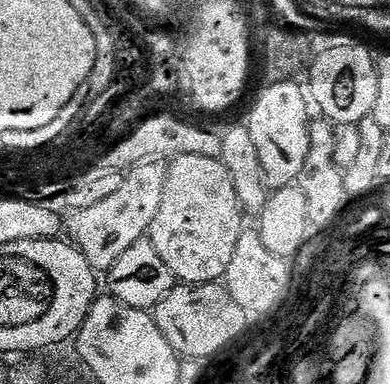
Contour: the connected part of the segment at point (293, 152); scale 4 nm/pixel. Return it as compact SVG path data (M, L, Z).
M287 80L264 85L250 110L248 132L252 136L252 144L256 144L256 156L260 156L267 183L278 188L289 186L297 179L309 154L311 107L307 91L303 87L301 90L296 83Z

